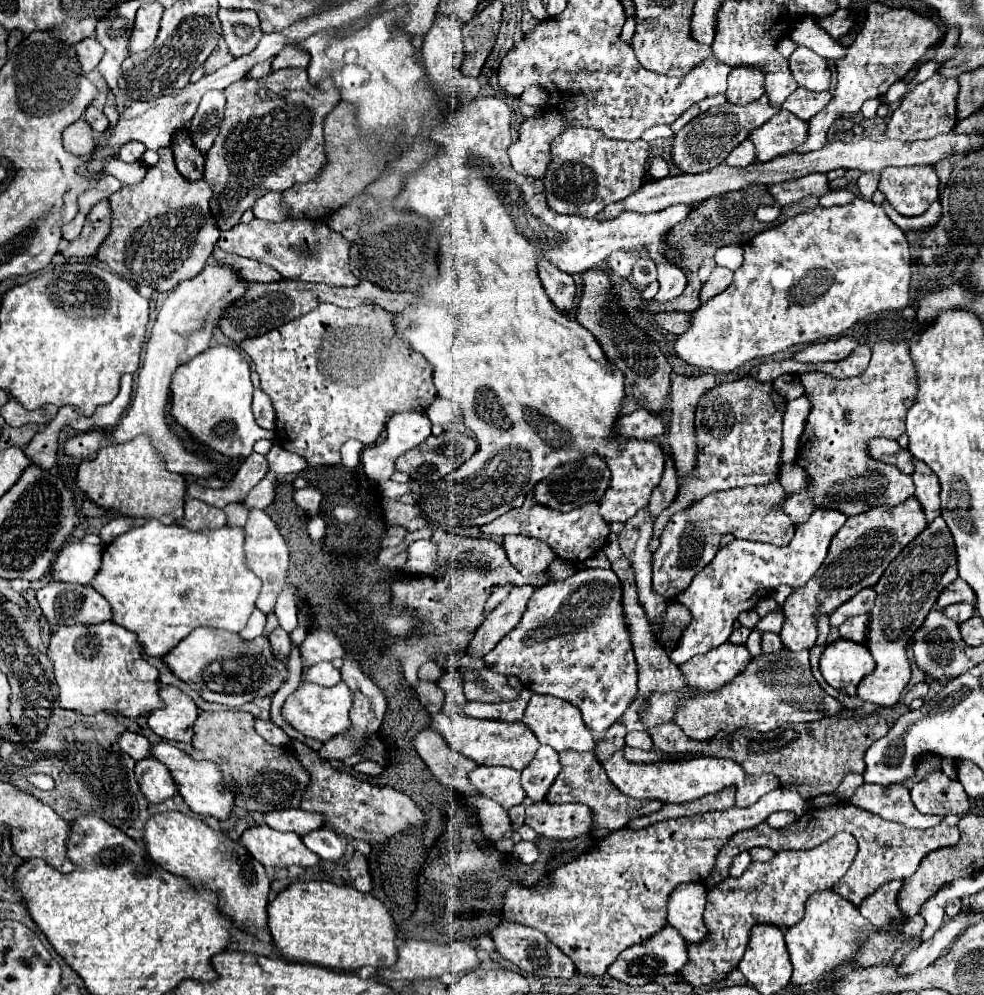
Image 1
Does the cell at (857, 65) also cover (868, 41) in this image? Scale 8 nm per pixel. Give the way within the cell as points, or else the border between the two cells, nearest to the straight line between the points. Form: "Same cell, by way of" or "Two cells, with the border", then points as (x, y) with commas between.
Same cell, by way of (860, 53)

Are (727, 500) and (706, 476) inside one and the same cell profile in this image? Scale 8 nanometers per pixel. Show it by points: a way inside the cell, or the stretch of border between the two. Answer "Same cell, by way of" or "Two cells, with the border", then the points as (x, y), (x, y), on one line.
Two cells, with the border (659, 538), (665, 530), (669, 519), (675, 513), (688, 509), (694, 502), (713, 494), (713, 491), (724, 491), (746, 486), (765, 486), (778, 480)

